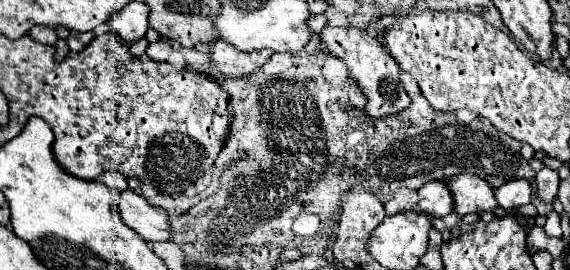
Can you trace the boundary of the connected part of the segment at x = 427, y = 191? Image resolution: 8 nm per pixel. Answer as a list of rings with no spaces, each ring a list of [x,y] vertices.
[[[442,181],[426,183],[418,189],[418,211],[430,217],[444,217],[452,211],[452,195]]]

